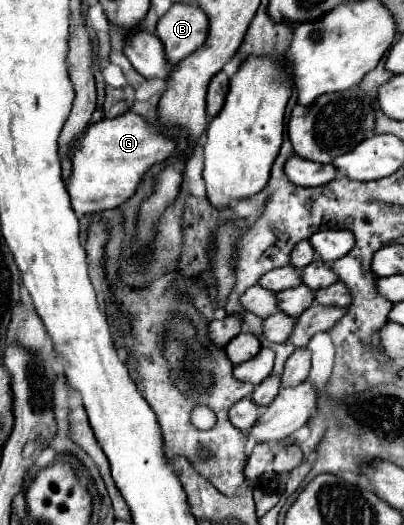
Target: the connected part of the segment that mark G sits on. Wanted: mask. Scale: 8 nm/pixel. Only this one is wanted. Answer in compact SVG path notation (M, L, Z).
M125 112L121 116L103 118L101 122L91 124L71 150L73 172L67 184L67 192L71 196L75 214L81 218L121 206L135 194L143 174L151 166L165 162L175 150L175 138L151 130L147 120L135 112Z

